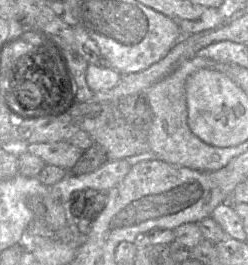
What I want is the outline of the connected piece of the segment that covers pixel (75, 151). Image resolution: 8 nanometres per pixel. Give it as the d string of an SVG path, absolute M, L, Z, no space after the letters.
M60 141L30 144L27 152L41 158L47 165L71 170L84 151L68 141Z

